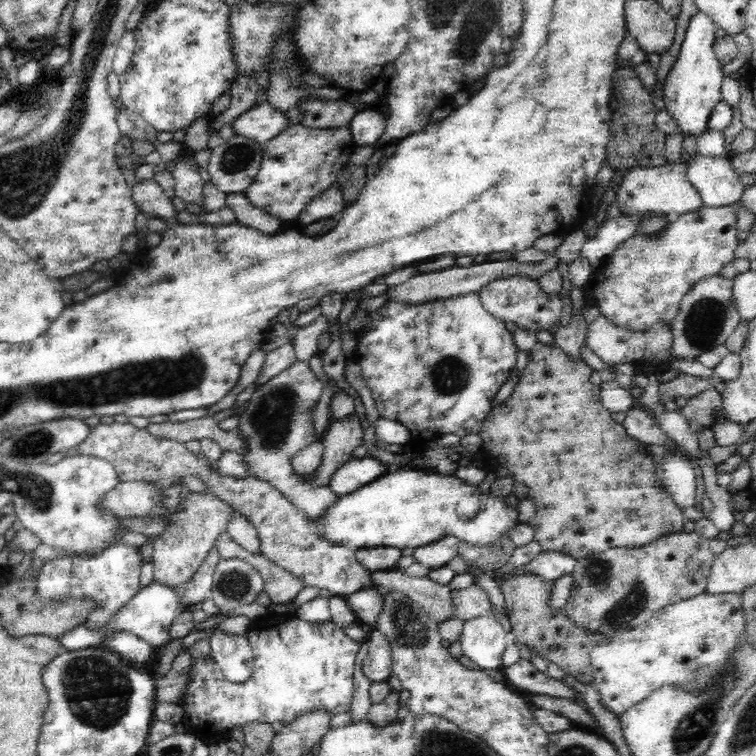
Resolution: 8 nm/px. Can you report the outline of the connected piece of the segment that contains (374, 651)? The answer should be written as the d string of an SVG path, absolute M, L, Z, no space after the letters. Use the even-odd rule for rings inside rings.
M372 630L367 642L369 648L363 662L363 672L372 683L387 681L393 670L390 641L387 641L380 632Z

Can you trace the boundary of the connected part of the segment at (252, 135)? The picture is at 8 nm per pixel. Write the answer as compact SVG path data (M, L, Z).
M270 103L256 105L235 118L232 128L235 134L254 140L264 146L287 127L286 111L274 109Z

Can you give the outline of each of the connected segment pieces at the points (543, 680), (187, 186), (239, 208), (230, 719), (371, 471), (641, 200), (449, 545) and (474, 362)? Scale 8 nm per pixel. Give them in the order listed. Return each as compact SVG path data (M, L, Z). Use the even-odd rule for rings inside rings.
M520 658L513 666L503 668L500 676L512 690L520 694L534 693L573 701L576 700L576 697L581 698L572 687L558 679L548 677L546 672L534 667L530 660Z
M195 156L181 158L174 166L175 196L188 204L202 204L205 181L199 174Z
M242 193L227 195L225 206L234 211L237 221L242 222L242 225L262 231L264 234L277 234L278 230L284 227L282 221L278 221L278 217L274 218L268 211L252 206Z
M295 615L281 616L270 619L264 616L261 621L254 622L246 633L255 657L254 675L246 684L228 682L221 672L220 666L208 660L192 660L190 678L187 680L188 692L184 692L177 700L177 704L186 710L183 722L186 732L201 738L205 742L210 740L225 741L234 728L244 726L248 722L280 722L283 726L292 719L298 718L303 712L310 712L314 708L329 708L333 716L338 716L351 710L354 698L355 659L359 651L359 643L346 636L342 626L331 620L328 622L311 623Z
M371 455L366 458L350 459L334 473L328 486L337 496L350 494L361 486L388 474L389 466Z
M667 163L663 166L636 166L625 174L620 188L615 193L613 202L618 209L626 212L658 212L658 214L675 217L695 212L704 206L702 196L694 184L689 182L687 167L684 163Z
M444 536L436 542L415 548L413 557L415 562L424 564L429 570L436 570L448 566L448 562L457 555L460 542L455 536Z
M478 293L466 294L465 296L454 296L451 298L440 298L423 304L404 305L396 302L386 302L380 308L372 311L367 316L367 322L358 330L358 342L355 344L355 351L351 359L361 366L361 376L370 388L372 397L375 401L379 416L388 420L395 420L406 426L418 439L426 438L426 443L438 439L444 434L454 434L458 437L468 434L479 434L482 423L492 410L491 402L505 382L508 382L510 373L516 367L517 348L513 334L506 329L505 322L495 315L492 315L482 305Z

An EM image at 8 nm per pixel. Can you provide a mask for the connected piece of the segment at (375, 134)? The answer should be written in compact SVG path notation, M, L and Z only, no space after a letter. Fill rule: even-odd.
M368 108L358 111L349 125L356 146L379 146L386 128L386 116L378 108Z

